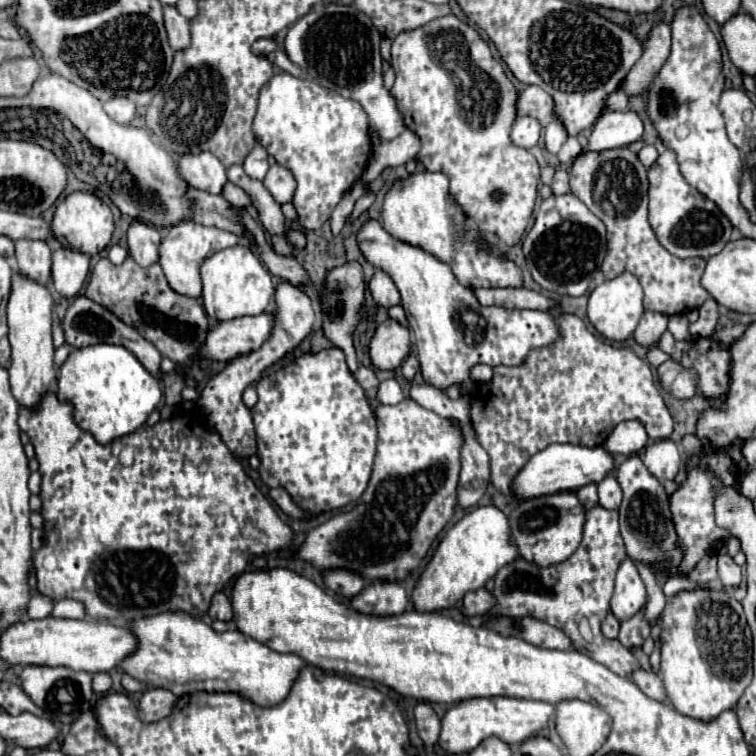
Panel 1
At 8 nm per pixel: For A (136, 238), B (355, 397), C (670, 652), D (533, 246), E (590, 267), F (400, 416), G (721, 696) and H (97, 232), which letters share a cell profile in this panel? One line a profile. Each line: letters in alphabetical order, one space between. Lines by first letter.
A
B
C G
D E
F
H

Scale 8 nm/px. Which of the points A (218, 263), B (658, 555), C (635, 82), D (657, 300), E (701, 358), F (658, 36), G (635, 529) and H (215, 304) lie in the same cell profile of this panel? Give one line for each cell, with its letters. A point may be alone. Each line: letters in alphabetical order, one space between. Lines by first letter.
A H
B G
C F
D
E

